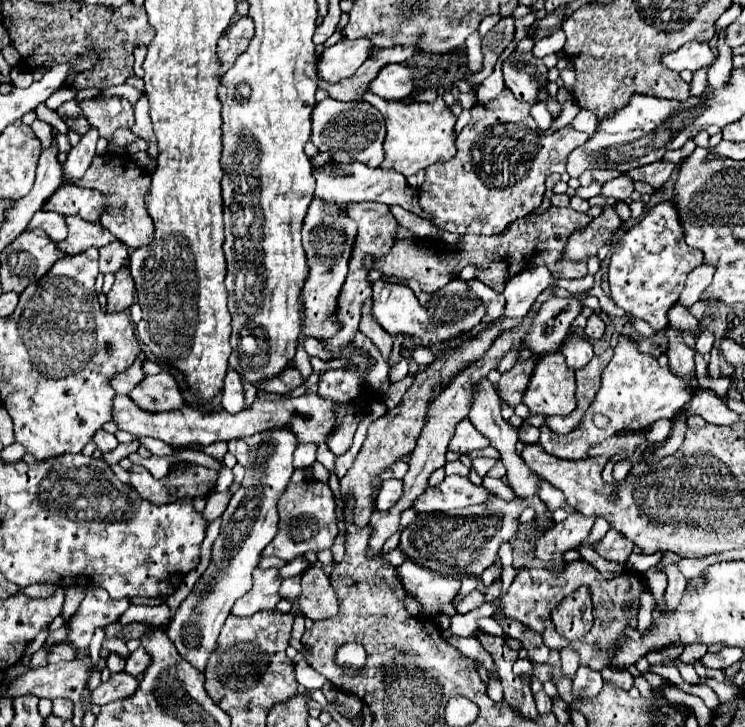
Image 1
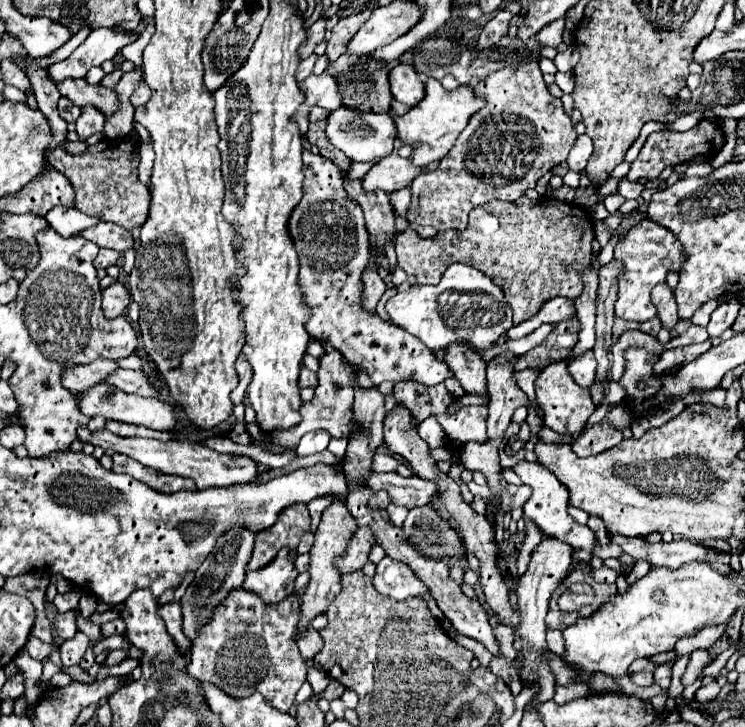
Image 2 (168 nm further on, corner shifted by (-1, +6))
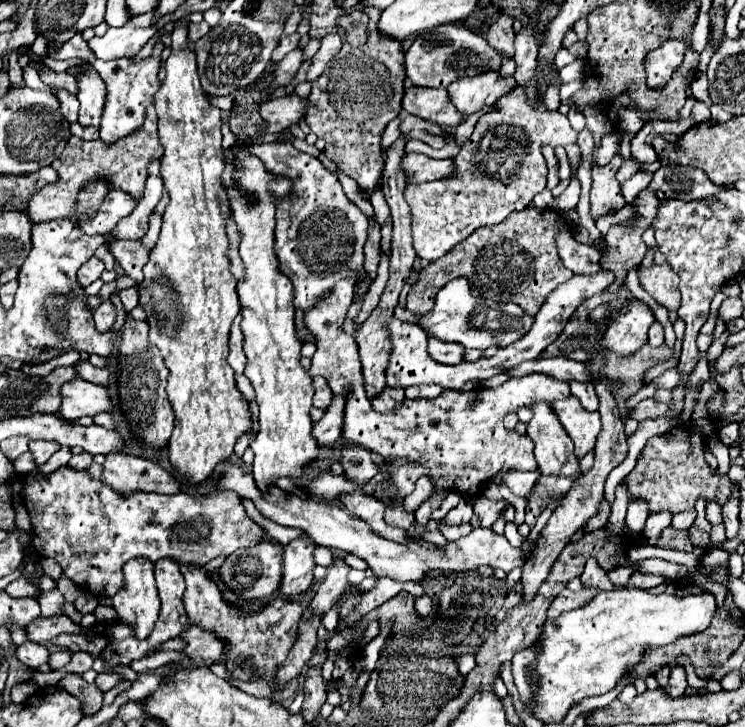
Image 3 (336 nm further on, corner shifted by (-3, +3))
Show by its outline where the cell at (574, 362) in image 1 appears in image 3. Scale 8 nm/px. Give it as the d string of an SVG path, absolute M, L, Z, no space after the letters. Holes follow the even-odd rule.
M570 382L570 390L572 390L572 396L576 396L586 410L590 410L590 412L598 410L598 396L596 396L596 390L592 384Z

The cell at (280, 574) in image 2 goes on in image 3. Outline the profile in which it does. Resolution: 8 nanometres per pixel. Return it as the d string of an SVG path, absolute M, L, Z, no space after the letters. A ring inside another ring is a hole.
M304 534L284 546L284 578L280 584L280 592L284 596L304 594L314 580L314 558L312 552L316 542Z

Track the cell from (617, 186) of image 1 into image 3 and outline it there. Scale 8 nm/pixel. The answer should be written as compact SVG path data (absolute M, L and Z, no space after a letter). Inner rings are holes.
M662 166L654 180L650 182L650 188L656 192L660 200L674 198L674 200L706 200L714 198L718 194L718 186L708 178L704 170L698 170L696 166Z

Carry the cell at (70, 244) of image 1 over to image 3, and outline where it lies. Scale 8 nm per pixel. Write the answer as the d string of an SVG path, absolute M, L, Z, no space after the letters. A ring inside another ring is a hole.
M112 240L110 250L116 262L120 264L120 268L124 270L124 274L130 276L136 284L140 284L144 280L142 268L148 262L150 250L144 248L142 242L136 242L136 240Z

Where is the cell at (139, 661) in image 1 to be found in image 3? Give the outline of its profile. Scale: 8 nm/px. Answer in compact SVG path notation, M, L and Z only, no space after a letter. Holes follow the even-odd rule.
M102 672L102 674L96 676L94 684L96 684L102 692L108 692L108 690L112 690L112 688L118 684L118 676L116 676L116 674L110 674L110 672Z

